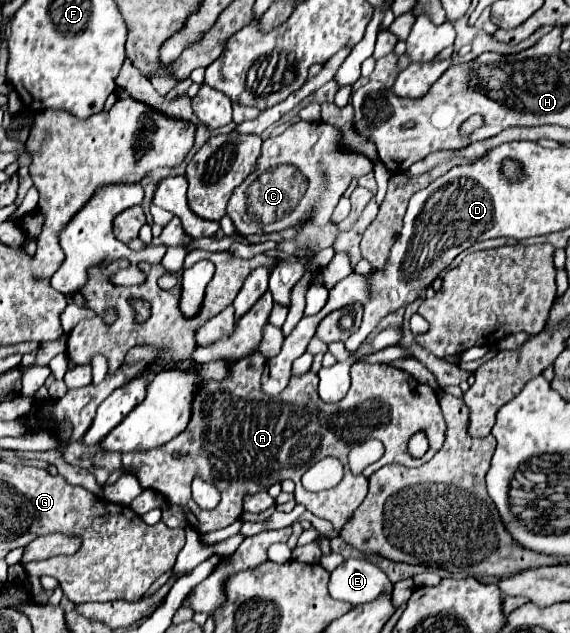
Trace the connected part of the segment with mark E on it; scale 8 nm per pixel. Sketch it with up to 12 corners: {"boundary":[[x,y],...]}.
{"boundary":[[345,559],[329,581],[333,599],[363,605],[391,593],[371,561]]}

